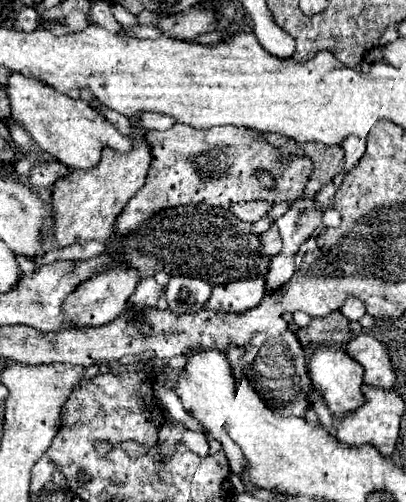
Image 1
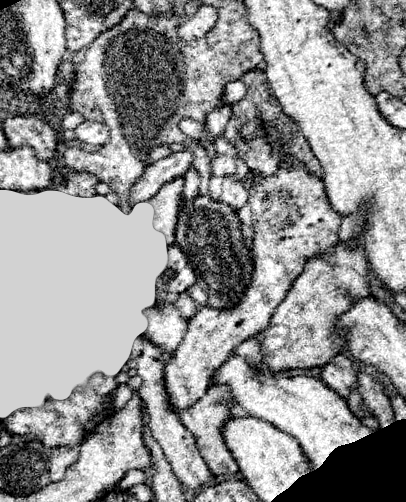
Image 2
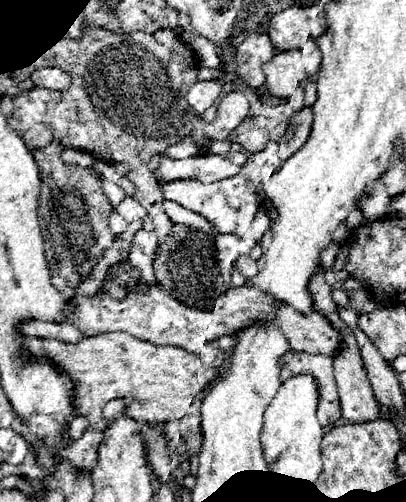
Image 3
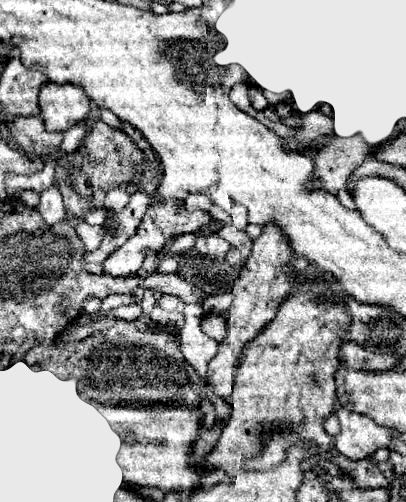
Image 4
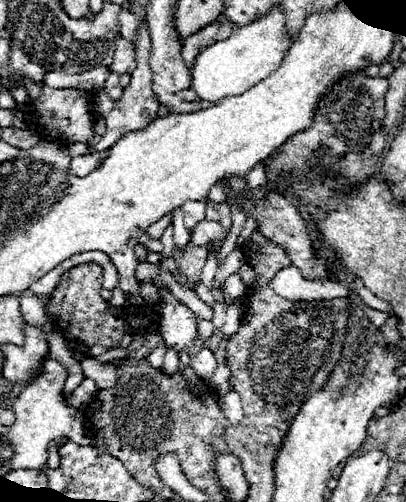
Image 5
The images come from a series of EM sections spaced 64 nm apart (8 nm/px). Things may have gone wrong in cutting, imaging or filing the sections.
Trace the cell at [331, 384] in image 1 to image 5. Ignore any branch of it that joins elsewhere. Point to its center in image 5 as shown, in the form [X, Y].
[1, 320]

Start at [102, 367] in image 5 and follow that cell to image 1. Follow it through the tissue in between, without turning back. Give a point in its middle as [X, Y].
[353, 309]

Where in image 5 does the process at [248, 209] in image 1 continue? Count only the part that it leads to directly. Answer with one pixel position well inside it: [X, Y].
[234, 288]

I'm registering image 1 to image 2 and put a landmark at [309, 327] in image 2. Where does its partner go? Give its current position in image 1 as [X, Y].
[94, 185]

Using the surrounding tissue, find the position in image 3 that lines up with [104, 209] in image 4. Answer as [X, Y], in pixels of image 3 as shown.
[216, 145]

